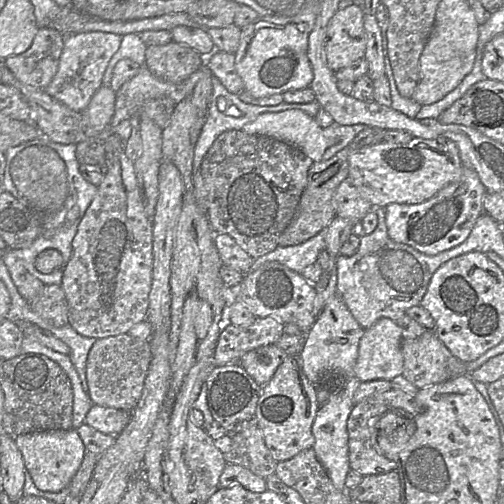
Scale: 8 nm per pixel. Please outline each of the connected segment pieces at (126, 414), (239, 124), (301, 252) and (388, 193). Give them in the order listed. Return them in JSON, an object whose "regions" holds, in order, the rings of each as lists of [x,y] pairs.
{"regions":[[[[94,404],[88,411],[85,424],[106,435],[119,435],[129,424],[132,411]]],[[[212,74],[212,96],[211,102],[206,114],[206,120],[202,128],[199,139],[194,149],[193,157],[193,173],[200,170],[202,161],[219,135],[229,130],[240,130],[244,125],[255,120],[262,113],[275,113],[285,110],[298,109],[302,110],[306,114],[315,117],[321,109],[317,101],[313,101],[306,104],[298,103],[281,103],[273,106],[257,106],[253,104],[247,104],[241,101],[236,94],[229,92],[223,84]]],[[[327,228],[322,229],[307,241],[293,246],[277,246],[272,252],[254,260],[250,271],[267,262],[279,262],[289,269],[301,273],[304,268],[314,264],[321,251],[326,250]]],[[[413,137],[407,143],[381,141],[363,147],[349,157],[348,178],[373,208],[397,204],[419,204],[435,196],[462,175],[463,164],[456,144],[449,139]]]]}

